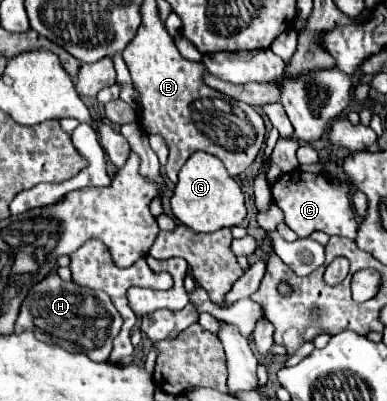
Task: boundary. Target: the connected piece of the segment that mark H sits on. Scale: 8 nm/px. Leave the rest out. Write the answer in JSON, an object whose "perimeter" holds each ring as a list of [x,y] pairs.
{"perimeter":[[[56,273],[30,289],[30,295],[20,307],[16,333],[32,331],[44,343],[62,345],[66,351],[82,351],[92,361],[104,363],[112,353],[112,341],[118,335],[122,317],[110,297],[102,291],[92,291],[76,283],[64,283]]]}

